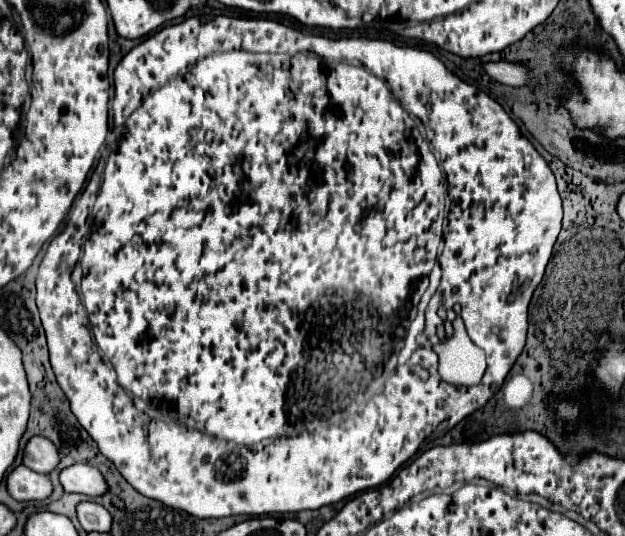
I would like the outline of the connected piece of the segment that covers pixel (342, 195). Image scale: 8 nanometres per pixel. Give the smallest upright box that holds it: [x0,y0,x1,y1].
[36,16,562,518]

